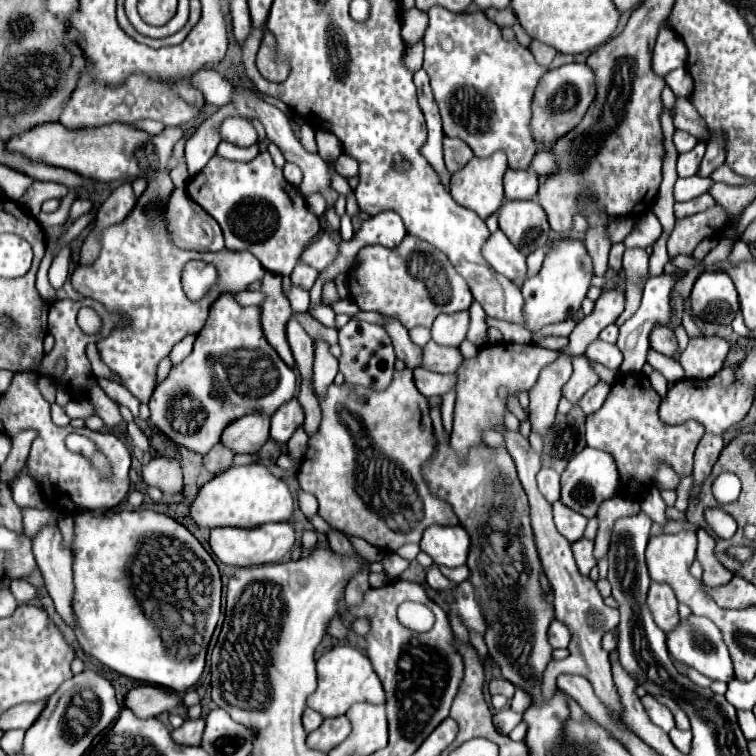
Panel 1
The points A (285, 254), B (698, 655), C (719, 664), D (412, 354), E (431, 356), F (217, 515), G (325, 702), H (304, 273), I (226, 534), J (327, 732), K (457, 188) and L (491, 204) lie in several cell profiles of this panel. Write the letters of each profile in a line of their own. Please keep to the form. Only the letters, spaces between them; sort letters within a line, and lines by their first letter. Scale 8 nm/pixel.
A
B C
D
E
F
G
H
I
J
K L

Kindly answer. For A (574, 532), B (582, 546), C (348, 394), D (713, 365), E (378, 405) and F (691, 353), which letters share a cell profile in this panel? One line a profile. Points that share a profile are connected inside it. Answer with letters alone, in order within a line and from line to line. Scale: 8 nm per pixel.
A
B
C E
D F

